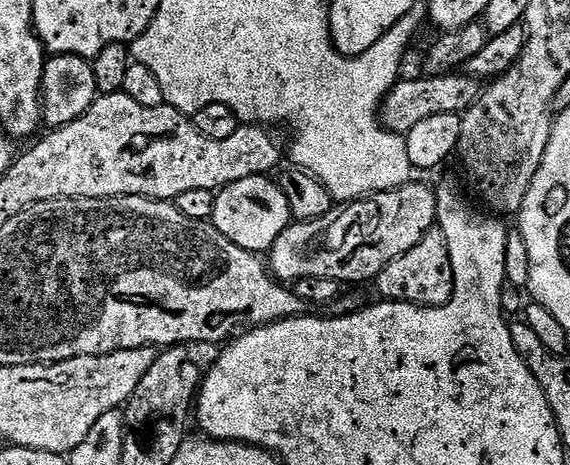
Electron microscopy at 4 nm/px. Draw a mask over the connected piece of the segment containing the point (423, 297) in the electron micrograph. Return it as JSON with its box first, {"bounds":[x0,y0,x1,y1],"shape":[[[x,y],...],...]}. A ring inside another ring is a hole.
{"bounds":[375,229,453,306],"shape":[[[439,229],[428,230],[411,248],[411,252],[403,252],[403,256],[395,256],[391,264],[383,268],[375,279],[375,285],[382,299],[391,302],[409,302],[412,306],[445,306],[453,295],[453,273],[451,272],[451,256],[447,252],[447,240]]]}

